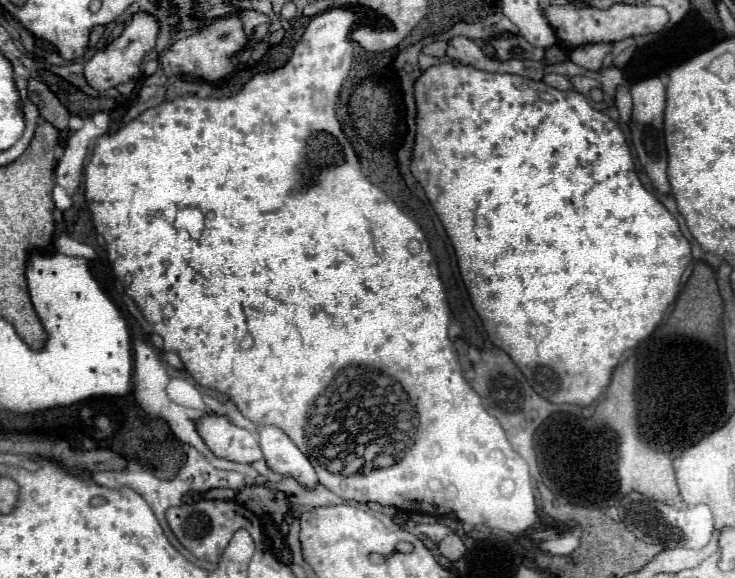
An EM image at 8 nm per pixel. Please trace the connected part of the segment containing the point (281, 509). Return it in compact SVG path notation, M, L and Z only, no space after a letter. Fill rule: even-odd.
M268 486L242 488L236 494L236 500L240 504L244 504L248 510L252 510L254 514L270 514L276 524L280 524L284 514L290 510L288 496L284 492L268 488Z

